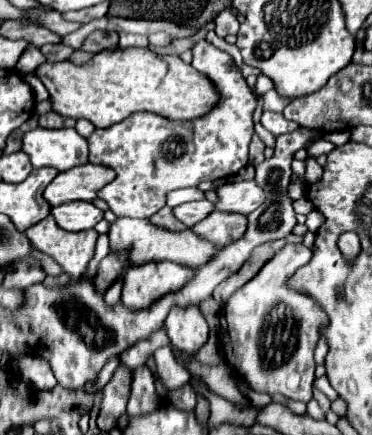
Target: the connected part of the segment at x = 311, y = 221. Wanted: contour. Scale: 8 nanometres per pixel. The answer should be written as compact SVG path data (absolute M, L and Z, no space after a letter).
M313 209L307 216L305 225L308 230L315 233L324 223L325 217L316 209Z

